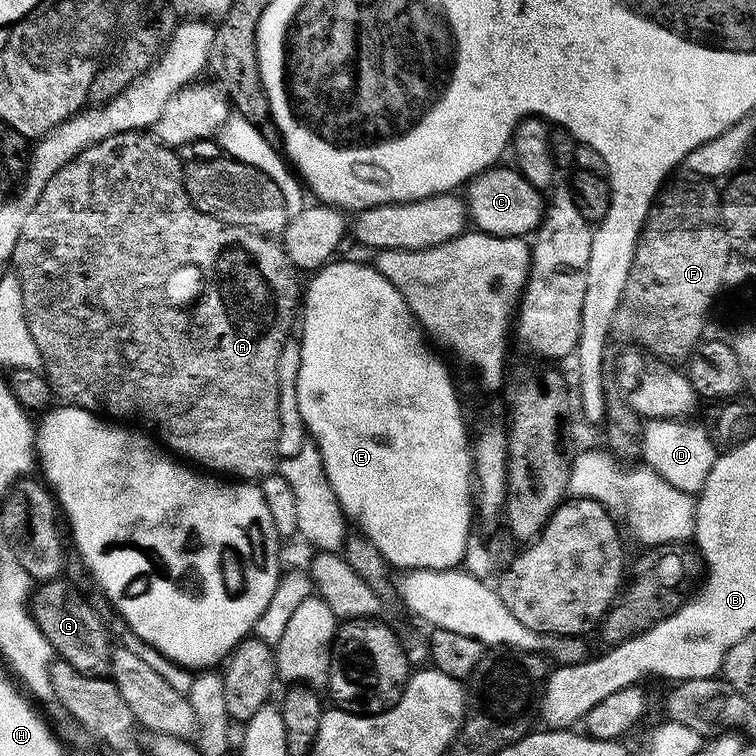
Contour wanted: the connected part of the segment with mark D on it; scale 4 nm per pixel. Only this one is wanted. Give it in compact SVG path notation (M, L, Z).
M649 419L642 428L641 457L643 463L666 478L676 489L689 494L699 493L718 455L718 449L701 425L681 419Z

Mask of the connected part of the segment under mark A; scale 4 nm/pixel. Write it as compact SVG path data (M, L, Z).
M144 130L139 132L119 132L106 137L102 142L98 142L86 150L82 150L69 164L62 166L62 170L58 170L54 174L54 178L50 178L50 182L42 190L38 202L34 202L34 210L30 210L30 214L26 214L26 222L22 222L22 230L18 234L18 242L14 246L14 254L10 264L14 269L14 275L19 278L22 286L22 302L26 310L26 322L30 326L30 334L34 334L34 346L38 346L38 354L42 354L42 362L44 363L42 371L48 377L48 384L52 387L57 401L74 408L85 408L87 412L97 413L101 417L111 418L116 422L127 422L129 425L139 426L145 433L155 437L169 453L175 454L193 465L201 464L201 466L196 466L207 470L209 473L223 474L225 477L235 478L240 482L261 482L277 471L277 461L281 458L278 450L278 430L280 429L280 415L278 414L278 357L282 354L284 343L293 335L292 319L295 316L297 319L298 316L298 305L302 300L302 280L300 284L299 278L296 277L299 276L298 270L285 254L283 243L277 242L273 237L264 236L261 232L227 224L210 214L202 214L202 210L195 208L186 194L184 164L176 156L179 155L173 149L167 148L166 145L156 139L155 135Z

